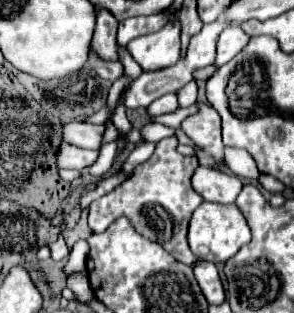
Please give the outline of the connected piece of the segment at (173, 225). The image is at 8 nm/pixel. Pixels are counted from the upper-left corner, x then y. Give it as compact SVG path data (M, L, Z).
M175 136L163 138L157 144L155 154L145 164L137 166L135 174L129 180L125 180L119 188L89 206L89 228L93 232L103 232L111 222L115 222L115 218L125 216L131 220L135 230L139 230L139 234L145 234L145 238L159 242L179 262L195 266L199 258L191 252L187 244L187 228L193 210L203 202L203 198L191 186L191 176L197 168L199 160L195 154L183 156L177 152Z

